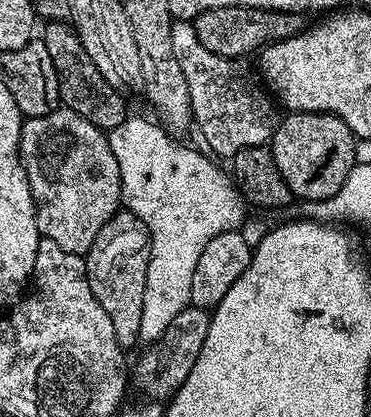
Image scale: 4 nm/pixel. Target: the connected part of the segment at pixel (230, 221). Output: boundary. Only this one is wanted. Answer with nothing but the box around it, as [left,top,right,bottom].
[106,117,245,345]

